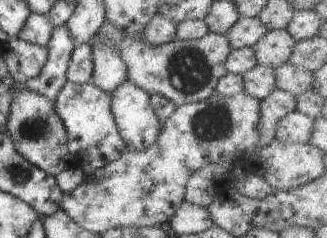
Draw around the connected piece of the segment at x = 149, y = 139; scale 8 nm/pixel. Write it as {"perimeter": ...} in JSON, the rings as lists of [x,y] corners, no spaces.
{"perimeter":[[[122,82],[110,92],[110,110],[128,149],[144,152],[152,146],[161,131],[161,121],[154,112],[149,94],[134,82]]]}

